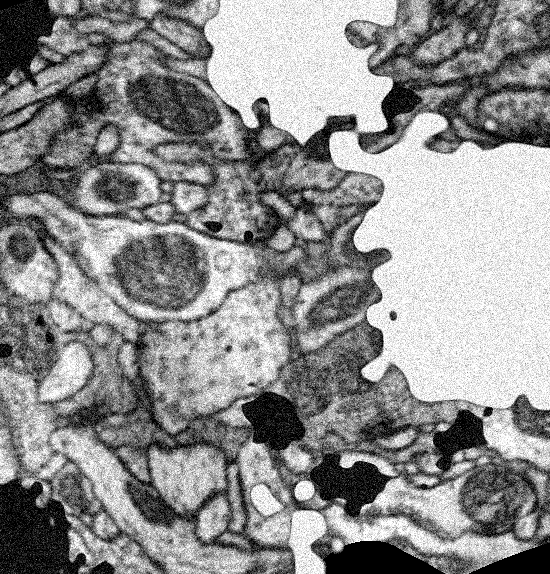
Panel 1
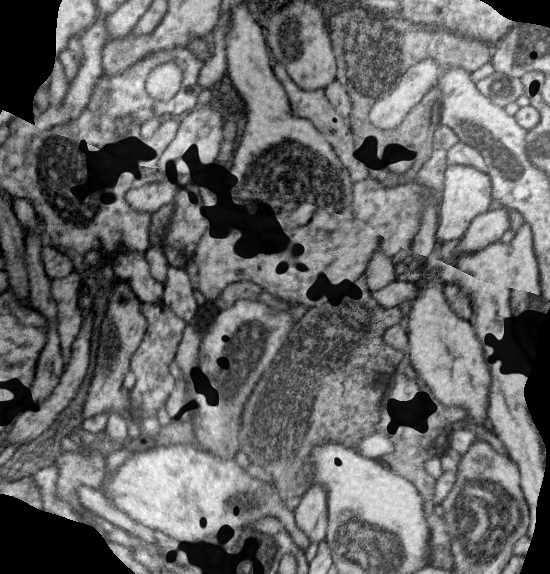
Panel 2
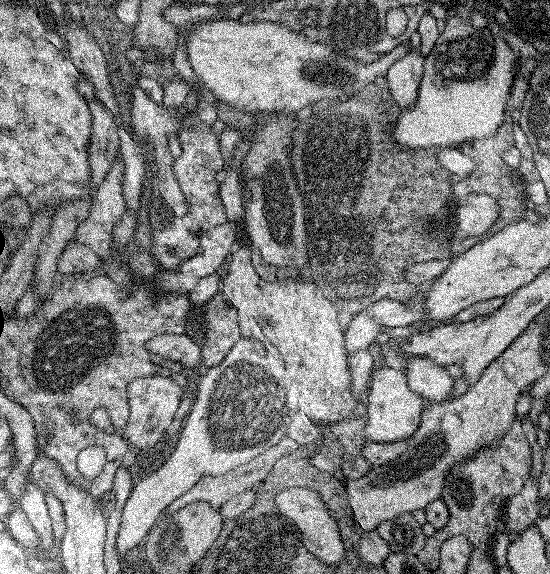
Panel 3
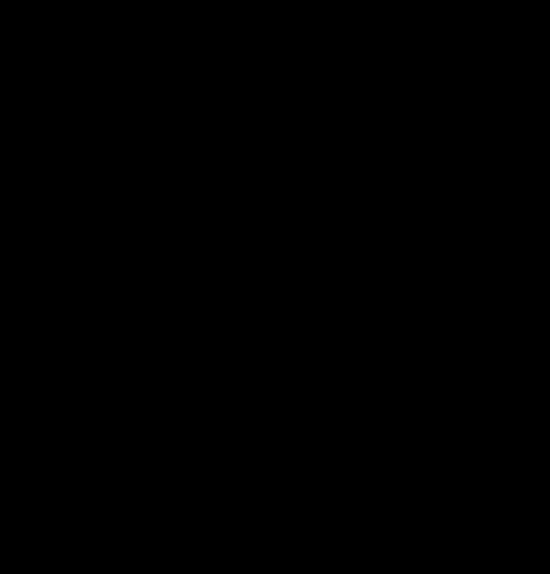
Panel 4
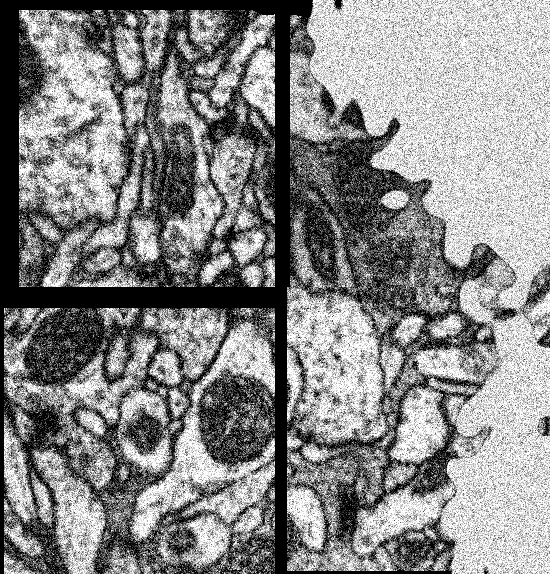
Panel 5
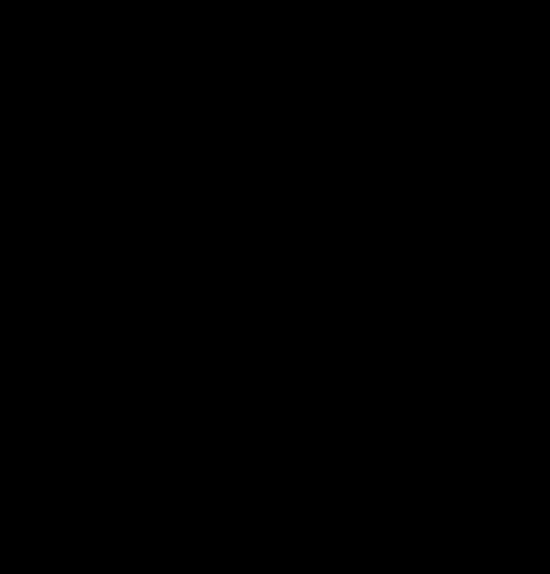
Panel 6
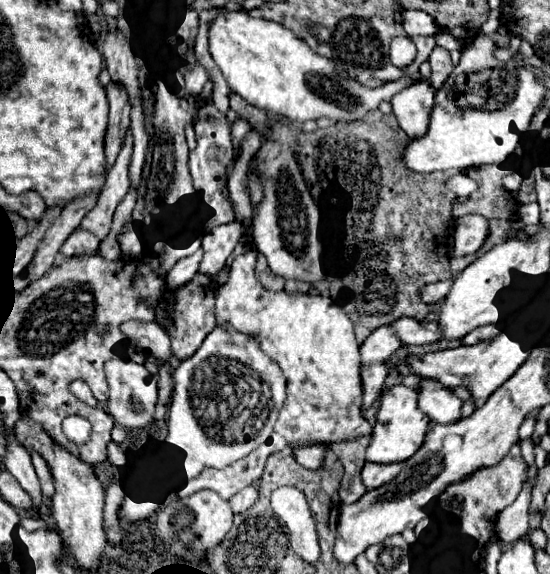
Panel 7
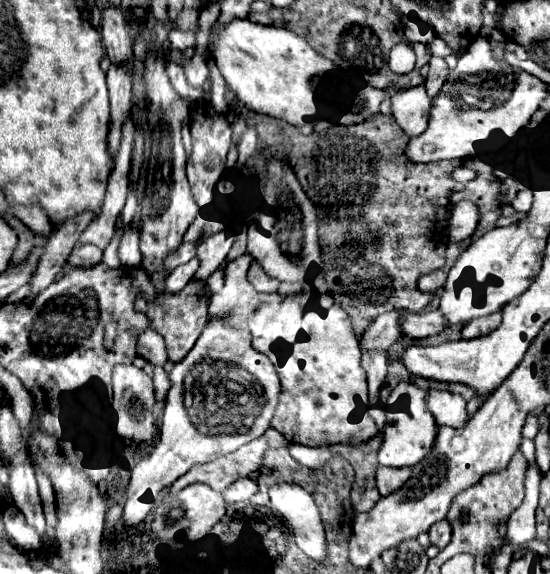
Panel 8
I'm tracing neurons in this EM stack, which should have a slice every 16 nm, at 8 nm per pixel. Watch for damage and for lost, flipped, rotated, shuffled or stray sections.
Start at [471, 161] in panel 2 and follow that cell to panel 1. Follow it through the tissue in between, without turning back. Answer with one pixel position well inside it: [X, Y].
[136, 463]

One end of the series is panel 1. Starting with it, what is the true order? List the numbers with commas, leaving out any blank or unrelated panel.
1, 5, 8, 7, 3, 2

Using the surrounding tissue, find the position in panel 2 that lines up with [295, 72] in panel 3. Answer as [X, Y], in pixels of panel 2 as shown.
[221, 499]

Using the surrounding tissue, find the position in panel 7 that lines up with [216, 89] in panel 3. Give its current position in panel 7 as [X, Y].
[229, 78]

